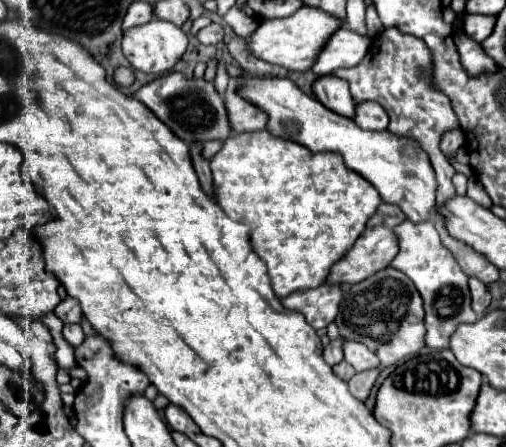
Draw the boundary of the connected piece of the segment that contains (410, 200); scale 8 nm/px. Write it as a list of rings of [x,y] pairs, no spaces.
[[[249,78],[241,94],[267,112],[269,132],[279,138],[299,142],[313,152],[341,154],[345,166],[367,178],[379,190],[383,202],[397,204],[411,222],[429,220],[431,210],[435,210],[437,180],[429,156],[421,150],[415,138],[397,136],[389,130],[363,130],[351,118],[335,114],[319,100],[303,94],[289,78]]]

